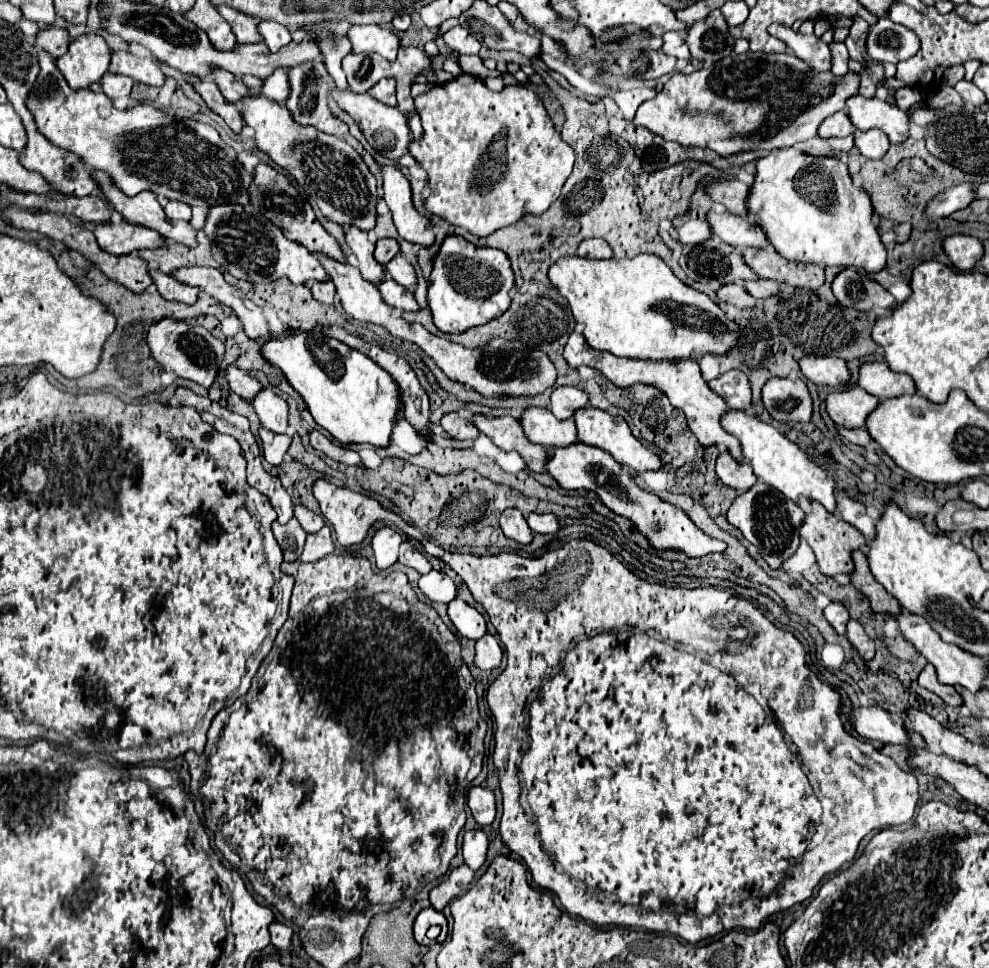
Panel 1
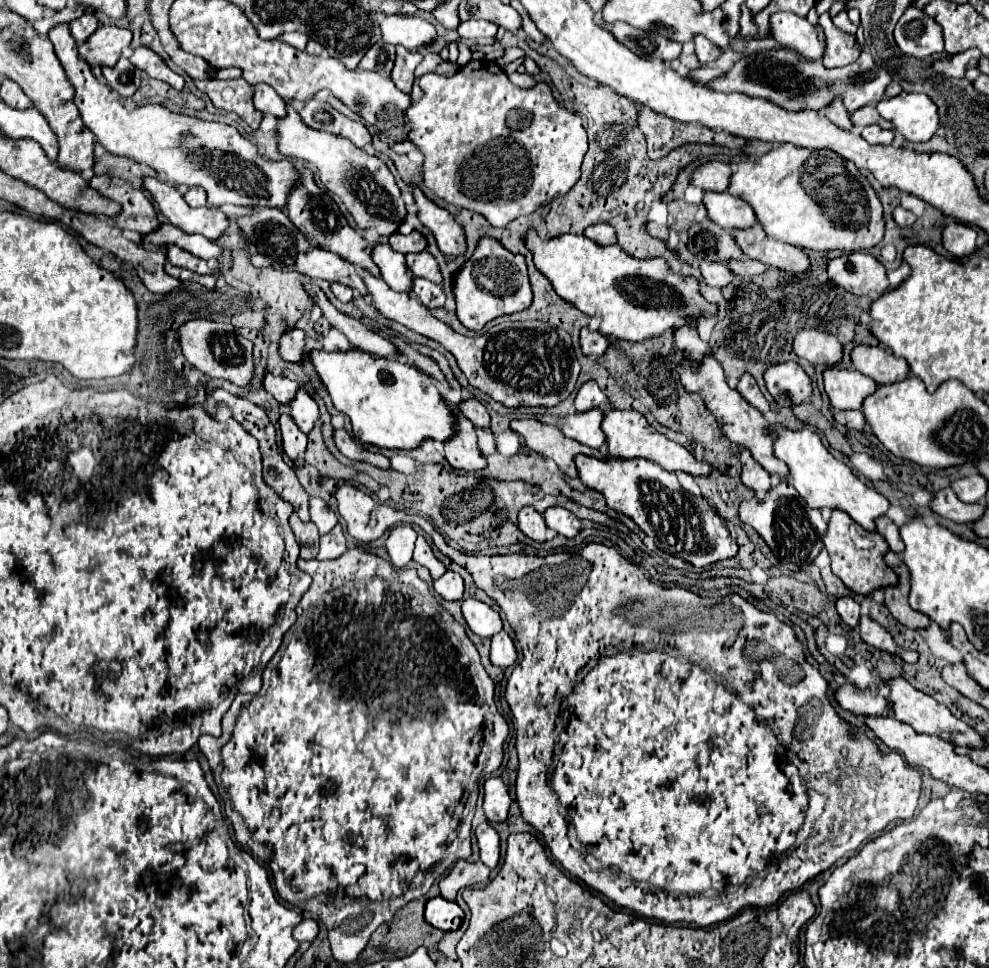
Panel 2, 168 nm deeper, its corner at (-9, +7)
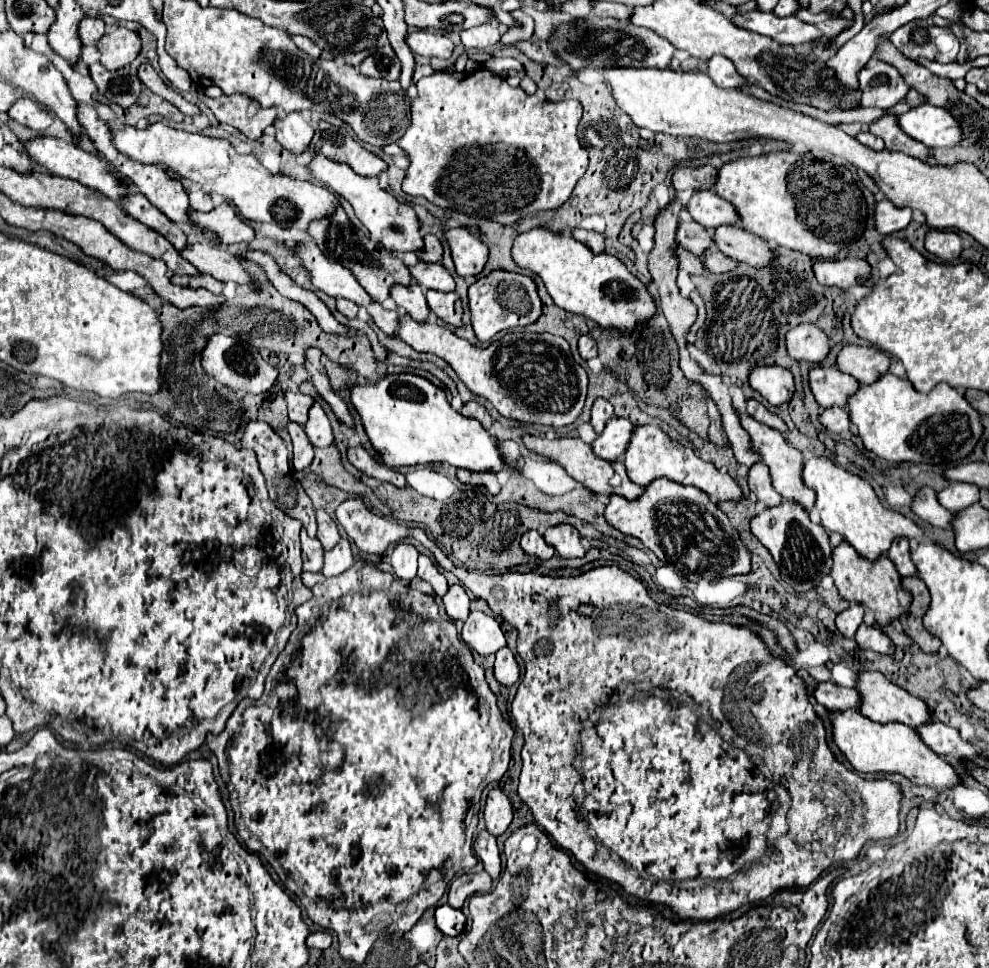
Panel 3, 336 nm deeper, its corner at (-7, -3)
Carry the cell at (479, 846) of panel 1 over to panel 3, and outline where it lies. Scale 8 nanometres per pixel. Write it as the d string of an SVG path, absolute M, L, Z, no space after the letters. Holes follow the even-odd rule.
M482 830L474 840L474 850L478 860L482 860L484 870L490 874L492 880L500 878L500 852L496 846L496 836L492 836L488 830Z

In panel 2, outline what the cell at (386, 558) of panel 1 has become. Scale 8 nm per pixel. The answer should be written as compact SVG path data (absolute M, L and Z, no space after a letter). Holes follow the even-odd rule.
M396 526L388 540L386 540L386 550L390 554L390 560L396 568L404 568L408 566L408 562L412 560L412 550L414 550L414 542L416 542L418 534L412 526Z

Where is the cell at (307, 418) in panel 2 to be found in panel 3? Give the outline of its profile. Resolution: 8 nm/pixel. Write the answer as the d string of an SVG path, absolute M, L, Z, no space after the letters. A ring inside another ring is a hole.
M314 402L314 406L310 408L308 422L304 424L304 430L306 430L308 440L314 446L330 446L334 440L332 430L330 430L330 422L328 422L328 418L318 402Z

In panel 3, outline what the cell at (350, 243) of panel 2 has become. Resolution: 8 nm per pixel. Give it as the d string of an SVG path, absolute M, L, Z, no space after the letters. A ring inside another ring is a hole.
M342 208L334 210L334 214L330 218L310 222L308 234L314 238L316 246L322 250L322 254L326 254L326 258L330 258L330 262L338 262L338 264L346 266L348 270L352 270L354 278L360 282L360 286L364 290L368 290L368 294L376 302L384 302L390 296L390 288L394 284L410 284L410 272L404 266L404 262L390 256L380 244L374 244L364 232L360 232L356 226L352 226Z

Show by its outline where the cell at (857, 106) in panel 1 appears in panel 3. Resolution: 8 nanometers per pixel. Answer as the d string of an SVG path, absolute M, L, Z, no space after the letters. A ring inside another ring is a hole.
M920 104L904 114L898 114L896 118L904 134L926 144L930 150L952 146L962 140L956 118L944 108Z

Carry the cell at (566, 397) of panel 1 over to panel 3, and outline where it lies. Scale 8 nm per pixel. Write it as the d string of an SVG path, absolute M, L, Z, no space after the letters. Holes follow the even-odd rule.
M596 398L592 404L592 412L590 412L590 424L594 428L594 432L602 432L606 420L610 420L614 416L614 408L610 402L606 402L604 398Z

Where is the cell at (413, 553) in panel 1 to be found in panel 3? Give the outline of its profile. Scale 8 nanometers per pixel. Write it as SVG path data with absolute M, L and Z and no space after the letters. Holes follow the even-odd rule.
M420 554L420 558L418 558L418 576L420 576L422 580L430 582L432 588L434 588L434 592L436 592L438 596L444 596L444 594L446 594L448 584L446 584L444 574L442 574L442 572L434 566L434 562L432 562L428 556L424 556L424 554Z

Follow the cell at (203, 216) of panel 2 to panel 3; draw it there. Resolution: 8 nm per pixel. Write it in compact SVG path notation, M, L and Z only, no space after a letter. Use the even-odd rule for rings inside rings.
M220 204L206 214L190 210L190 222L198 230L214 230L220 244L248 244L254 240L254 230L236 216L230 204Z

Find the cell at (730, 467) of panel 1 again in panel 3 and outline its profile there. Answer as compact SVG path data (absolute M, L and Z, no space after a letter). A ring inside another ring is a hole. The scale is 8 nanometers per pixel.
M756 462L750 468L750 472L748 472L748 488L766 506L778 506L782 502L782 498L778 496L778 492L770 484L768 468L762 462Z

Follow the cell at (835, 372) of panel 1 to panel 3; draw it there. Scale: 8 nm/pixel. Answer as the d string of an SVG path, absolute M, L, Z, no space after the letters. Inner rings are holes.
M800 324L790 330L786 334L786 346L794 360L806 360L810 364L820 364L830 352L828 336L814 324Z

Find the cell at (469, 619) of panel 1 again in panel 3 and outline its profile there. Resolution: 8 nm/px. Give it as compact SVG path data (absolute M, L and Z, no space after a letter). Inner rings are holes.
M470 612L468 620L462 626L462 640L480 656L496 654L506 646L500 624L496 618L486 616L484 612Z

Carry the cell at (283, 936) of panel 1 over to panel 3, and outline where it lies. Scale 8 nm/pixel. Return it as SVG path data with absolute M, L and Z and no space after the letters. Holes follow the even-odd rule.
M322 930L312 932L312 934L306 938L306 946L308 946L308 948L320 948L320 950L324 950L324 948L328 948L330 944L332 944L330 934L328 934L328 932L322 932Z

